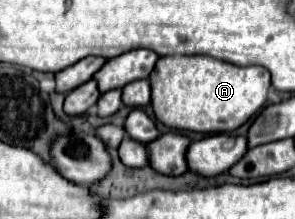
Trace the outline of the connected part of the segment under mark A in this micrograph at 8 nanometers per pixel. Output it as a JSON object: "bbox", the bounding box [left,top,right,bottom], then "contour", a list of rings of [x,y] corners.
{"bbox":[149,55,271,133],"contour":[[[207,55],[159,57],[149,83],[155,119],[171,129],[197,133],[235,131],[265,105],[271,87],[265,67],[239,67]]]}

